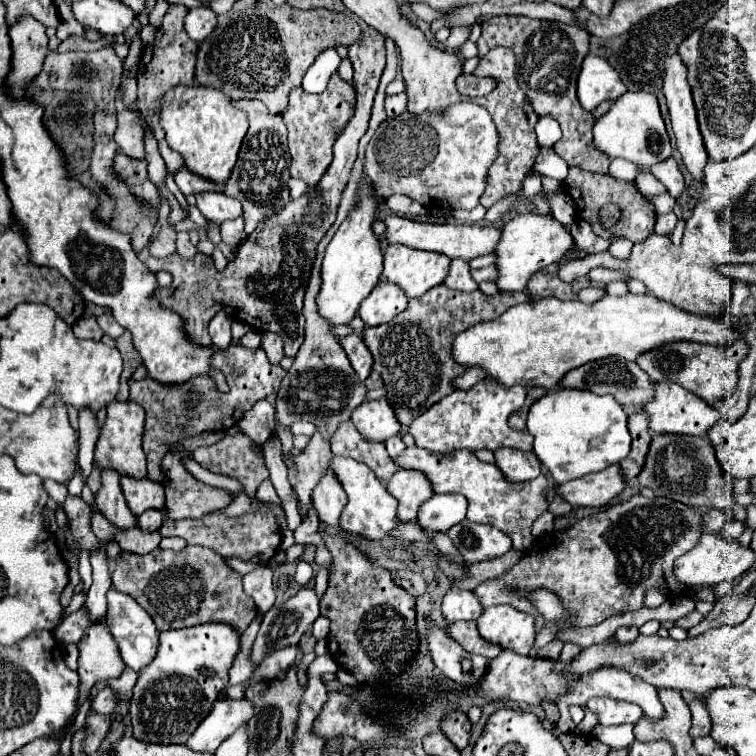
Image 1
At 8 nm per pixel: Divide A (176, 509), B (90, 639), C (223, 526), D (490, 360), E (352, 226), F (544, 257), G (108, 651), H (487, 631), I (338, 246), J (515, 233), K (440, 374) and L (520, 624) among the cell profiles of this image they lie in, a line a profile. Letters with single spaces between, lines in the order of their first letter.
A
B G
C
D
E I
F J
H L
K

